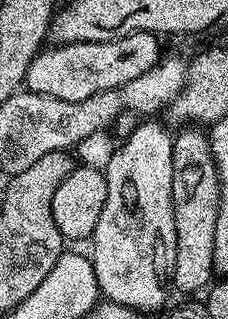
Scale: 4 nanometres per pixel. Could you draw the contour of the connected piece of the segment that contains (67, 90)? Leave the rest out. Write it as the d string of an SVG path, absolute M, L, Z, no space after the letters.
M134 32L131 36L108 42L81 40L75 44L47 47L32 58L25 87L36 94L60 98L64 102L84 102L84 98L92 98L92 94L119 88L132 82L132 78L140 78L144 70L152 70L164 52L158 40L153 32Z

